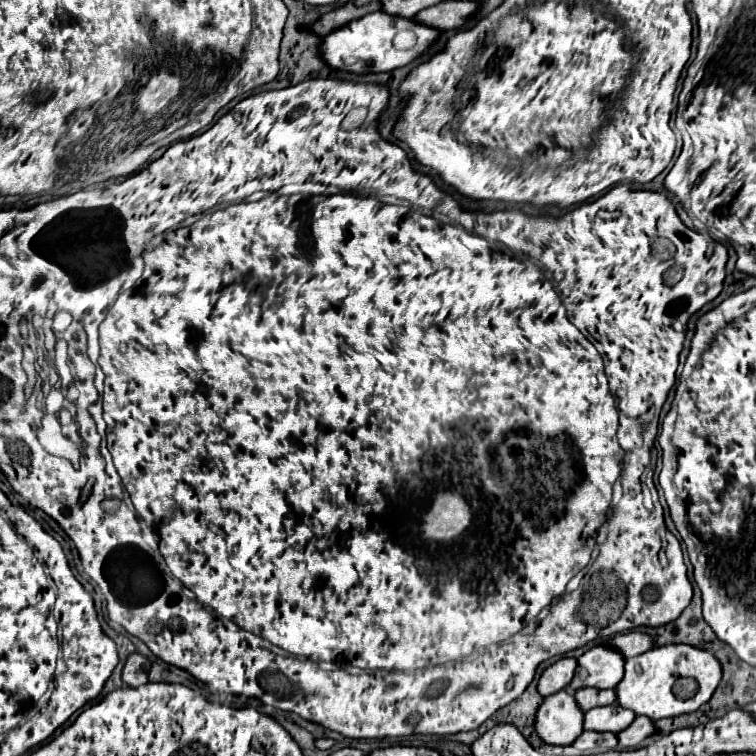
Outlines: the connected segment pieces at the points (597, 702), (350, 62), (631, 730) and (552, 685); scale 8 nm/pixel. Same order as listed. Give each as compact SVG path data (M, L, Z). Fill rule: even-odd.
M585 687L575 691L575 699L583 711L589 711L593 707L605 707L615 703L617 693L615 689L595 689L595 687Z
M379 11L379 13L369 13L349 25L329 33L323 39L321 53L323 53L323 59L335 69L353 71L353 73L367 73L367 71L379 73L379 71L391 71L391 69L397 69L397 67L411 63L415 57L419 57L423 51L427 51L437 41L437 37L439 37L439 31L435 27L429 27L429 25L419 23L415 19L407 19L401 15L389 15L385 11ZM403 29L411 29L417 35L417 45L407 51L397 51L393 47L391 39Z
M639 715L625 731L621 731L617 737L619 737L619 745L625 747L625 749L631 749L631 747L637 747L639 743L643 743L647 737L651 737L655 733L655 727L653 727L653 721L645 715Z
M563 657L559 661L555 661L551 667L547 667L539 679L539 693L543 697L549 697L549 695L555 695L557 691L565 689L573 675L575 675L575 667L577 667L577 661L573 657Z

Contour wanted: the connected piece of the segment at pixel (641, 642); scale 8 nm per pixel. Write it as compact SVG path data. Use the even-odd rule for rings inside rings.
M629 631L623 635L615 635L607 643L609 645L613 643L613 647L617 647L627 659L653 649L653 637L649 633L643 633L643 631Z

